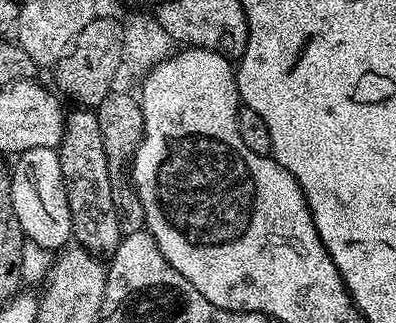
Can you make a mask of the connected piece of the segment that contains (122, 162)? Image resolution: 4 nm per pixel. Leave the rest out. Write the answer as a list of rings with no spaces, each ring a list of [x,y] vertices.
[[[114,89],[109,92],[107,97],[103,97],[101,103],[96,104],[95,110],[99,117],[99,133],[103,133],[103,153],[107,153],[107,173],[111,173],[111,201],[115,201],[119,225],[122,232],[125,233],[142,230],[145,225],[145,214],[143,213],[143,205],[139,201],[139,193],[133,187],[131,174],[133,155],[137,152],[137,146],[143,137],[143,125],[145,124],[140,98],[136,94],[128,95],[125,91]]]

